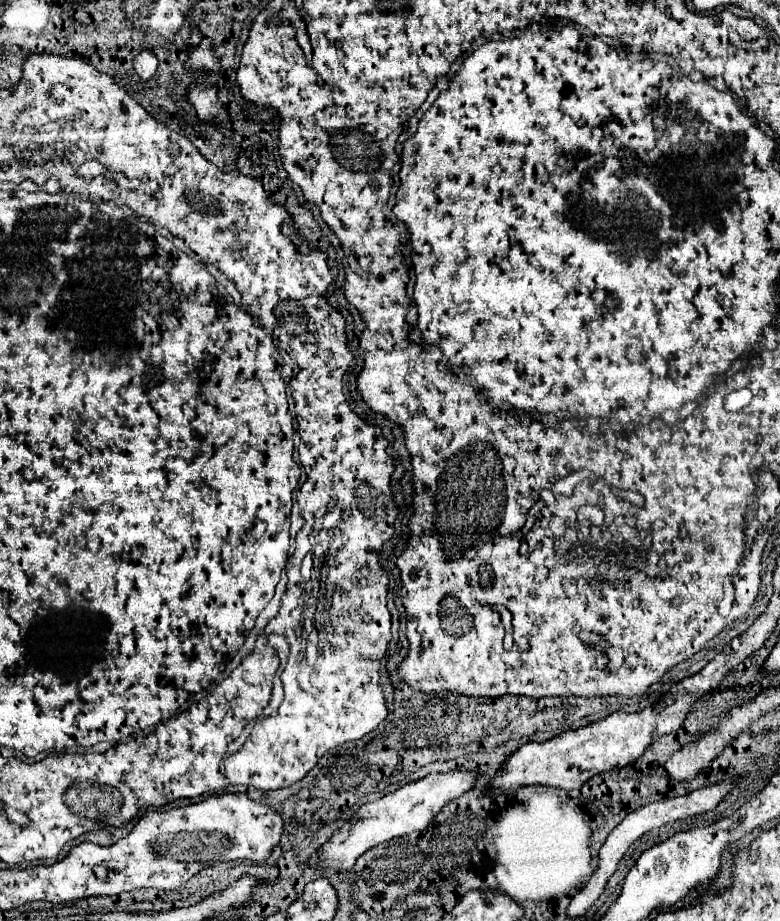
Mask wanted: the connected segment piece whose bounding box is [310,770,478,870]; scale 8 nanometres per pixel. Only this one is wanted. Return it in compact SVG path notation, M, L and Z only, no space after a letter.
M450 770L450 772L442 772L442 774L428 774L426 778L410 782L410 784L398 788L396 792L382 796L380 800L364 804L342 826L342 830L336 832L330 838L330 842L326 842L322 846L322 850L310 860L310 864L312 866L328 866L328 868L336 868L336 870L352 868L352 864L358 860L358 856L362 856L366 850L370 850L382 842L388 842L396 836L420 832L424 826L428 826L436 818L436 814L448 802L452 802L454 798L468 792L476 784L476 778L478 778L476 770Z

